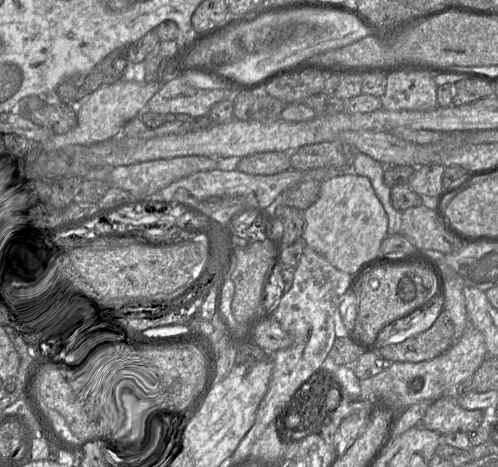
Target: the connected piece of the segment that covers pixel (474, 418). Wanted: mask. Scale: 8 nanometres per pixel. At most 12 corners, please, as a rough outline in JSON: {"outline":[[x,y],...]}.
{"outline":[[446,395],[420,425],[438,434],[468,433],[482,411],[466,410]]}

